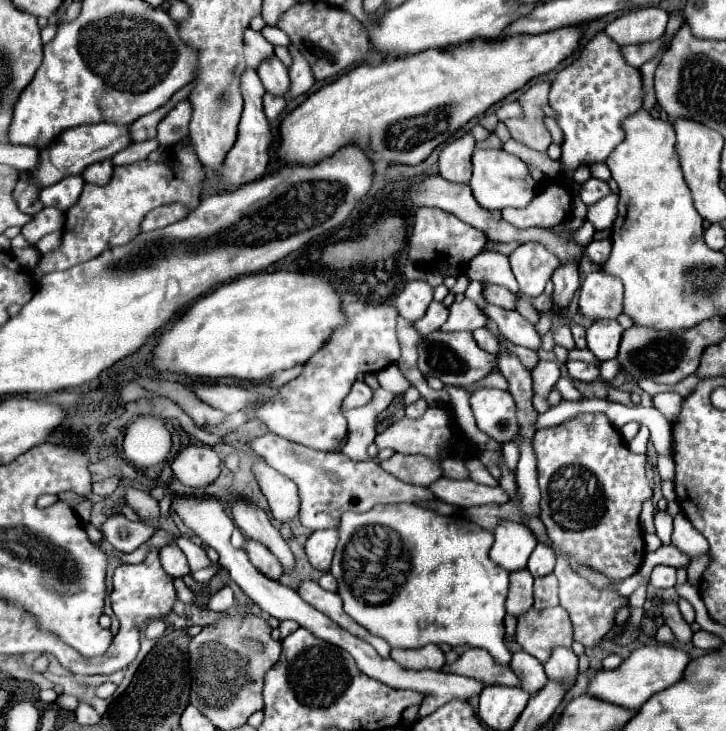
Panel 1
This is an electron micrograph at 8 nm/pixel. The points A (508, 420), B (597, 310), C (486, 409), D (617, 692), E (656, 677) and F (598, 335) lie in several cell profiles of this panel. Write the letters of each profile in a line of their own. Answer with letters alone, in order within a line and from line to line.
A C
B
D E
F

